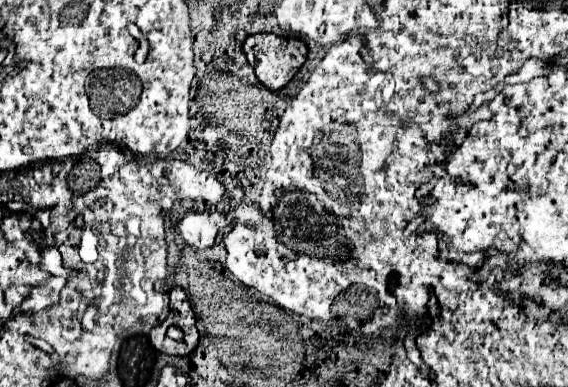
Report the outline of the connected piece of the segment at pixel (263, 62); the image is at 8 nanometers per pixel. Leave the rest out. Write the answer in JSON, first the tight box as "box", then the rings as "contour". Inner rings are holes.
{"box":[255,34,307,92],"contour":[[[263,34],[255,50],[255,74],[259,82],[273,92],[287,86],[307,60],[307,46],[297,38],[279,38],[275,34]]]}

